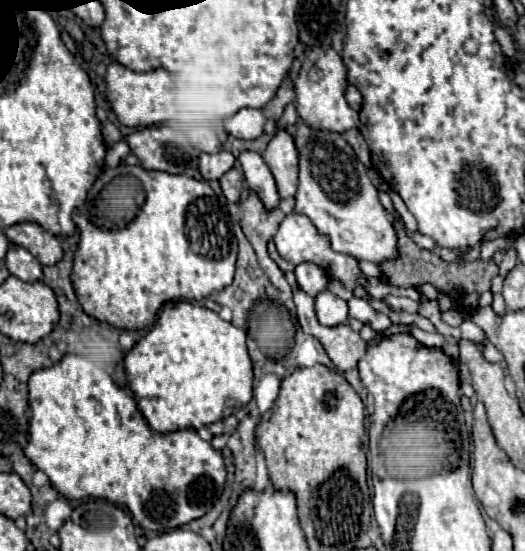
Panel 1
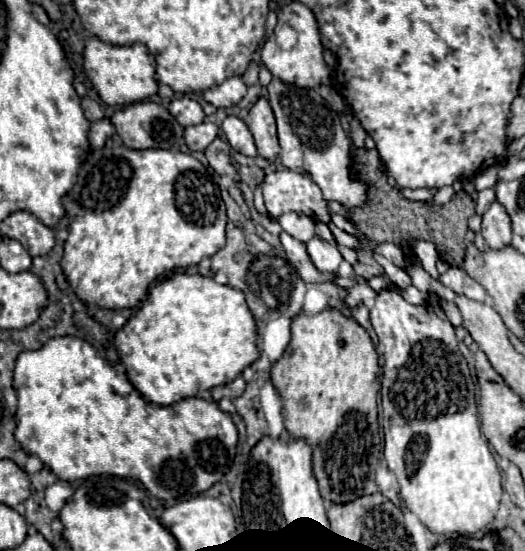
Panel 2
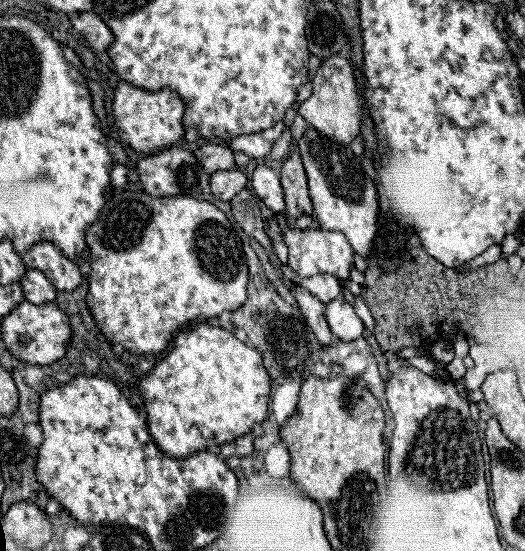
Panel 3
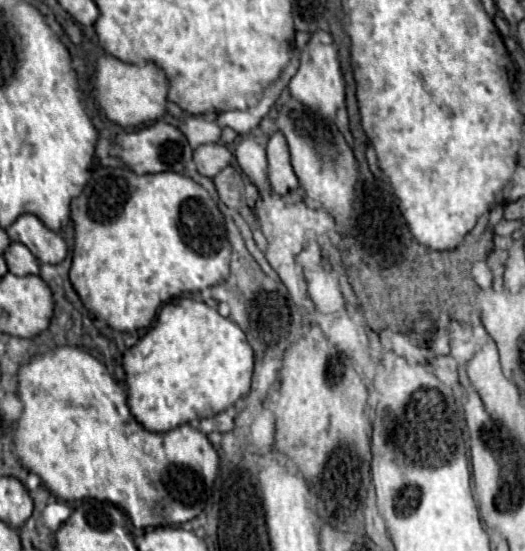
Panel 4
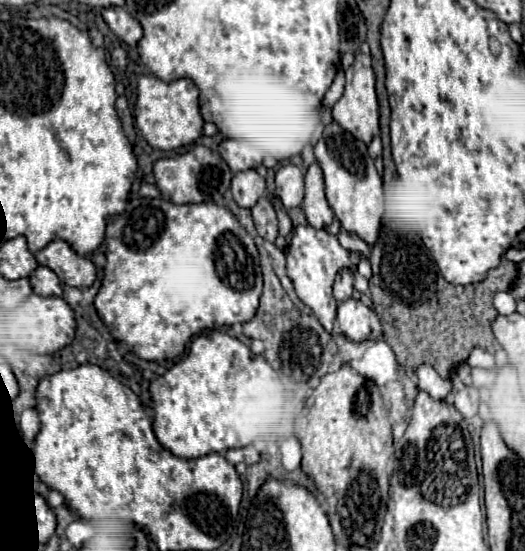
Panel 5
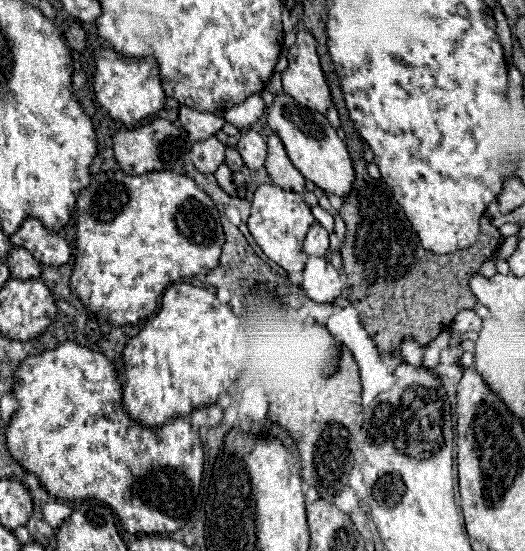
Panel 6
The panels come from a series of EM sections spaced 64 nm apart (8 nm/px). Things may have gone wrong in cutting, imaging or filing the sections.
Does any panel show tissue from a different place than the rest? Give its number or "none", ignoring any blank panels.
none

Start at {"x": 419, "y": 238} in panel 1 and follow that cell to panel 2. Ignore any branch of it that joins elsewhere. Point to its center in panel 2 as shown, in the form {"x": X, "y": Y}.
{"x": 416, "y": 195}

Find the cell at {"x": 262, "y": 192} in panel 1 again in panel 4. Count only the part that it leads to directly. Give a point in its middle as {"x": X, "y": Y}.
{"x": 251, "y": 157}

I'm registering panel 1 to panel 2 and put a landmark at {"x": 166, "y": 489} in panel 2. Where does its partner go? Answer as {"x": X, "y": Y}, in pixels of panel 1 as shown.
{"x": 149, "y": 519}

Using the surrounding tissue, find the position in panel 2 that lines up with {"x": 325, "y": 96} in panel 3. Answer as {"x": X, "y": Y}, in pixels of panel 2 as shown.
{"x": 284, "y": 39}

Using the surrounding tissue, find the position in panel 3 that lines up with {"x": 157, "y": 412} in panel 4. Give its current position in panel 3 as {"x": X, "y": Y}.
{"x": 175, "y": 436}

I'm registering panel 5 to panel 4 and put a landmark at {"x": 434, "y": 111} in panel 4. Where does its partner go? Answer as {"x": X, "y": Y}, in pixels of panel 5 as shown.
{"x": 460, "y": 147}

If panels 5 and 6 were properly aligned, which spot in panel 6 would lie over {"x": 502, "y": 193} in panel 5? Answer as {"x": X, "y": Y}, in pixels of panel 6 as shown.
{"x": 480, "y": 158}

